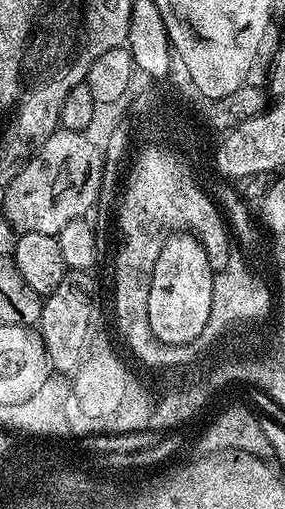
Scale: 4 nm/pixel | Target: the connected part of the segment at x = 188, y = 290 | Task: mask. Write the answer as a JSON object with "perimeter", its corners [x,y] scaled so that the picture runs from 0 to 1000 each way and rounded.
{"perimeter":[[[663,470],[653,481],[607,481],[586,477],[558,505],[558,517],[544,521],[537,546],[530,548],[530,580],[523,580],[523,623],[530,642],[551,646],[551,662],[579,662],[579,670],[646,670],[674,680],[677,672],[712,656],[737,617],[744,556],[751,527],[733,517],[733,503],[719,483],[688,470]]]}

